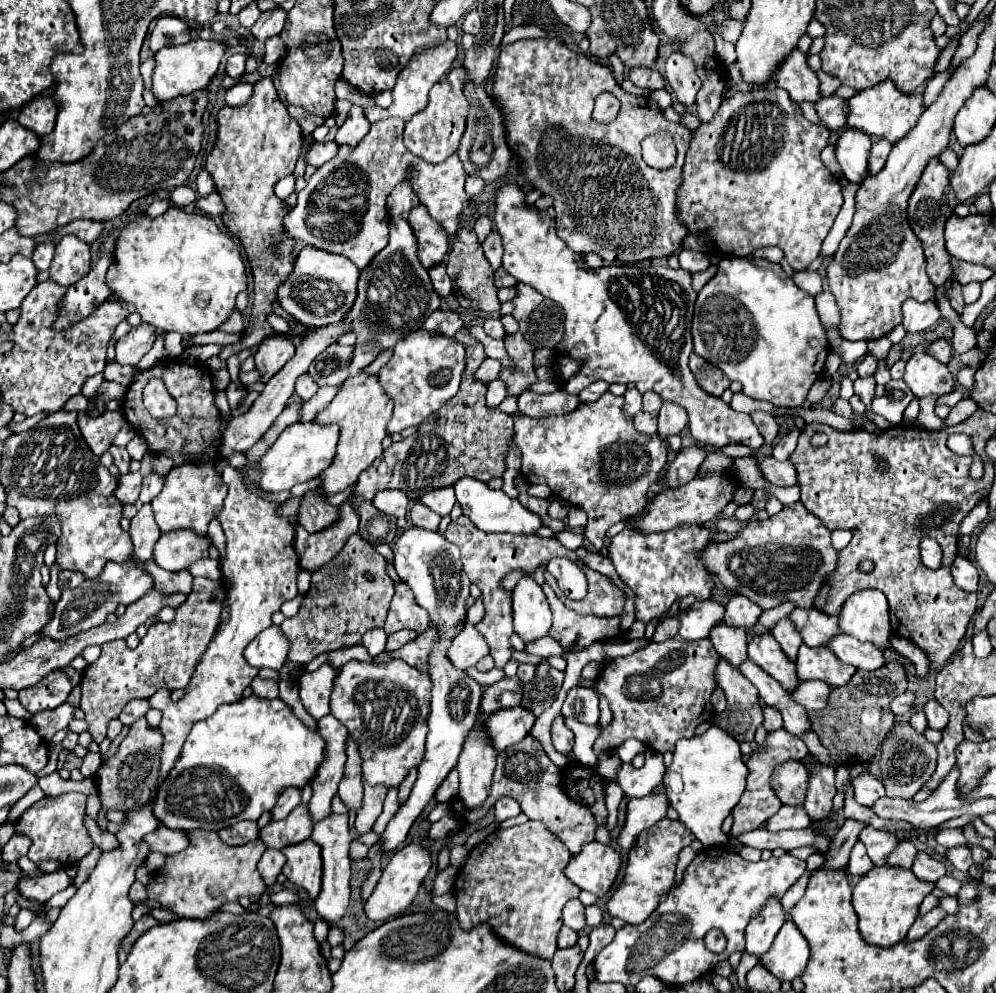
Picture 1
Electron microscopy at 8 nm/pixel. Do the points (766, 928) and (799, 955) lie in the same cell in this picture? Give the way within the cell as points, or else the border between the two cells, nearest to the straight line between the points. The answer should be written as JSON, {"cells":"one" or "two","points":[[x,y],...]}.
{"cells":"two","points":[[759,960],[772,947],[773,941],[775,940],[777,933],[781,930],[781,927],[783,926],[783,923],[785,923],[787,917]]}

